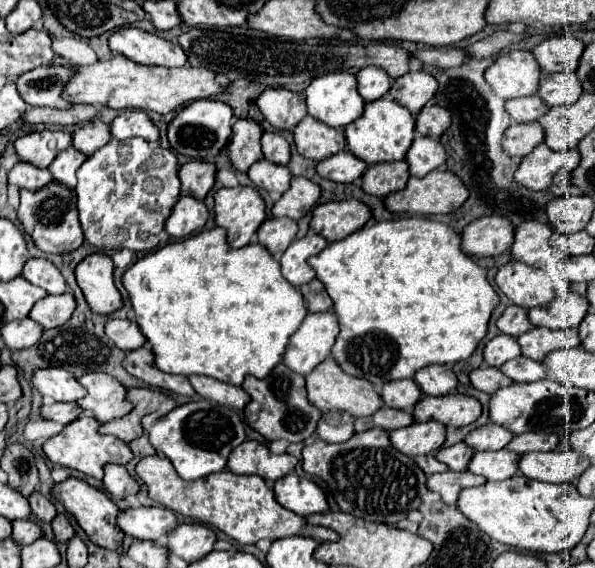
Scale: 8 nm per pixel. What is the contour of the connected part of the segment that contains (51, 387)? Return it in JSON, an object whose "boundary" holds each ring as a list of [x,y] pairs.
{"boundary":[[[38,368],[32,374],[34,388],[54,402],[76,402],[84,396],[84,388],[78,380],[62,368]]]}

